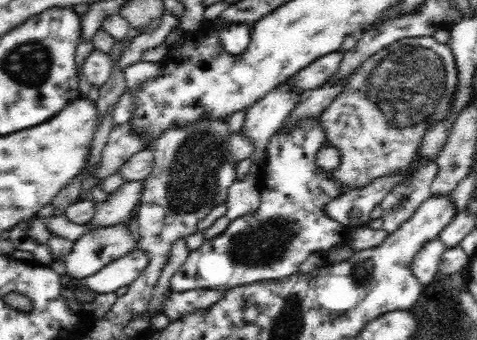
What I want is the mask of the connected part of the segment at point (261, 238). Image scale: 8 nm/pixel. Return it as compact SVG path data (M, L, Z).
M319 116L301 118L291 130L286 130L284 126L275 130L275 134L269 136L265 148L265 161L259 178L259 208L231 220L222 233L206 239L198 249L191 250L185 263L171 278L171 289L175 293L196 289L225 292L254 282L281 280L299 273L299 266L313 253L328 252L333 246L346 244L349 228L326 213L328 202L343 194L343 184L321 173L314 164L315 154L325 142L326 132Z

